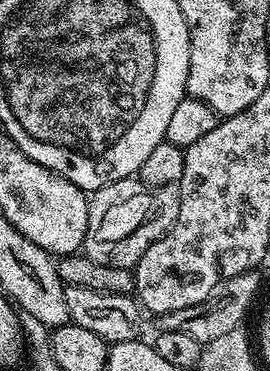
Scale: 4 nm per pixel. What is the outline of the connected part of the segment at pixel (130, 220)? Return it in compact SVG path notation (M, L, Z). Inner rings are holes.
M138 178L115 180L95 189L88 202L88 225L83 255L102 262L102 266L135 269L136 264L174 226L178 218L180 189L177 185L146 186Z

